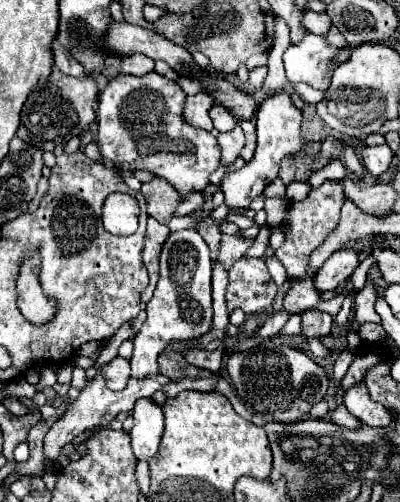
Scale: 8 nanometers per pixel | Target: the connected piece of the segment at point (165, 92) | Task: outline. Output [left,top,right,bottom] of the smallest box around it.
[97,72,221,198]

